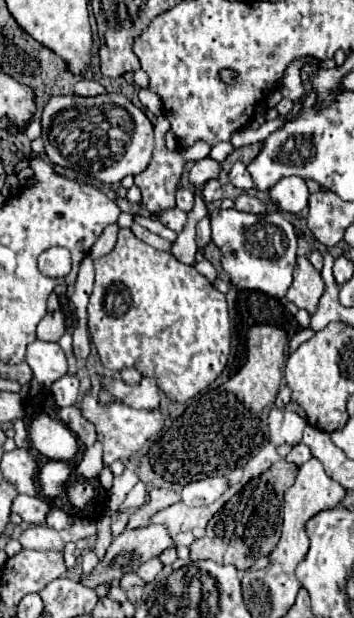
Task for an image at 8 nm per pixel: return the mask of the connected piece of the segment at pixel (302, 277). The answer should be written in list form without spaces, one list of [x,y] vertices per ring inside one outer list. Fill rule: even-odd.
[[[298,257],[294,267],[294,281],[286,293],[286,299],[294,303],[298,309],[314,313],[322,293],[324,293],[324,281],[320,273],[312,267],[312,263],[306,257]]]

